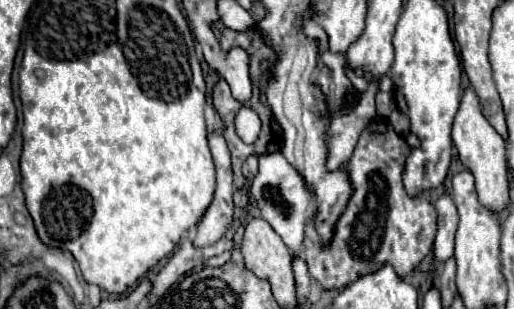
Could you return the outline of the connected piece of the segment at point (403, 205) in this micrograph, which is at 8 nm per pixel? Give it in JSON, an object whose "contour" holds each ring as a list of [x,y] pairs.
{"contour":[[[376,119],[362,131],[356,149],[350,161],[346,163],[352,195],[348,199],[344,213],[336,221],[330,243],[322,245],[304,237],[304,253],[310,265],[310,275],[316,279],[318,285],[322,285],[322,289],[344,289],[346,285],[354,283],[358,277],[376,273],[384,263],[392,265],[394,271],[400,275],[400,279],[404,279],[430,253],[434,237],[436,237],[436,227],[438,227],[436,209],[422,195],[418,195],[416,199],[406,195],[402,185],[402,165],[408,153],[410,153],[410,145],[400,135],[394,133],[388,119]]]}

